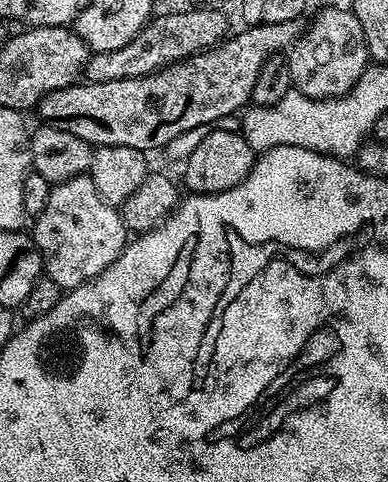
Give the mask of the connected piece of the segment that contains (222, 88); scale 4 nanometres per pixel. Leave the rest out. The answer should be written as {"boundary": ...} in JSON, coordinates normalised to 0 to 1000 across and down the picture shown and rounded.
{"boundary":[[[778,39],[719,48],[670,46],[621,60],[626,64],[616,73],[595,71],[559,98],[539,98],[513,114],[495,114],[441,139],[415,139],[389,156],[265,172],[204,168],[183,180],[144,185],[101,210],[93,237],[108,245],[101,249],[111,257],[175,268],[175,276],[196,276],[206,293],[227,293],[245,307],[320,301],[330,309],[379,317],[394,317],[405,305],[407,311],[423,309],[446,288],[464,284],[464,276],[482,276],[528,255],[549,259],[567,243],[621,232],[644,214],[644,195],[660,176],[660,160],[670,160],[670,143],[680,143],[680,127],[706,114],[745,108],[760,85],[778,75],[784,48]]]}

